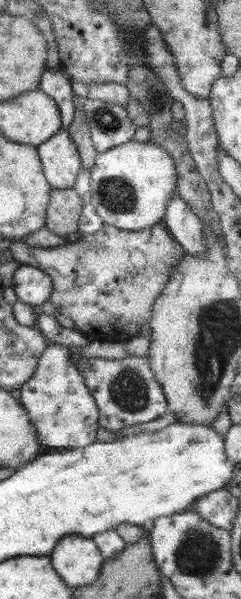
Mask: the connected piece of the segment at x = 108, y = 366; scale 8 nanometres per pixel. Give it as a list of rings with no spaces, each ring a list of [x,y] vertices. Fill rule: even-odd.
[[[129,355],[113,360],[90,358],[89,365],[91,366],[83,371],[83,376],[100,408],[99,427],[118,432],[130,425],[154,421],[170,411],[165,389],[155,376],[148,357]]]

